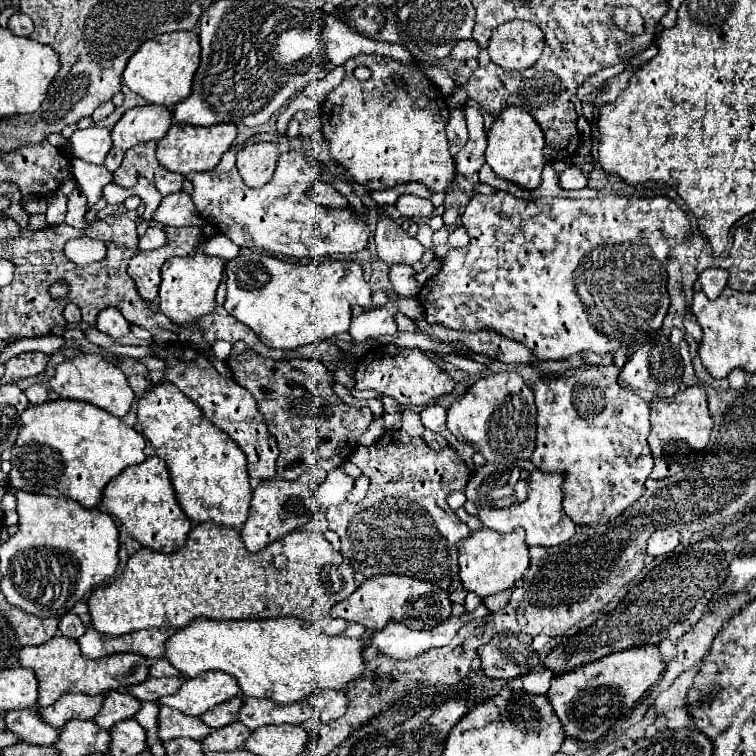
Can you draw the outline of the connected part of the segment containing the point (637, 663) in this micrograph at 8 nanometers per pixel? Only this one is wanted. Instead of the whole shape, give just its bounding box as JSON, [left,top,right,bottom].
[547,645,665,741]

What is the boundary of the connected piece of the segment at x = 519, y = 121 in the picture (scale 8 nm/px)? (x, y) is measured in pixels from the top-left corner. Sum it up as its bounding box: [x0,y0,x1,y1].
[485,107,545,189]

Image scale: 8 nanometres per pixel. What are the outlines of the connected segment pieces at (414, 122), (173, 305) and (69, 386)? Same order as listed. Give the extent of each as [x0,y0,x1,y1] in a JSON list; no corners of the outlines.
[[319,55,453,193],[159,253,225,373],[25,353,135,419]]

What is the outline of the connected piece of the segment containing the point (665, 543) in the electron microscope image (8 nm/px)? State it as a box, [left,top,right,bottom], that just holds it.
[647,526,680,557]

